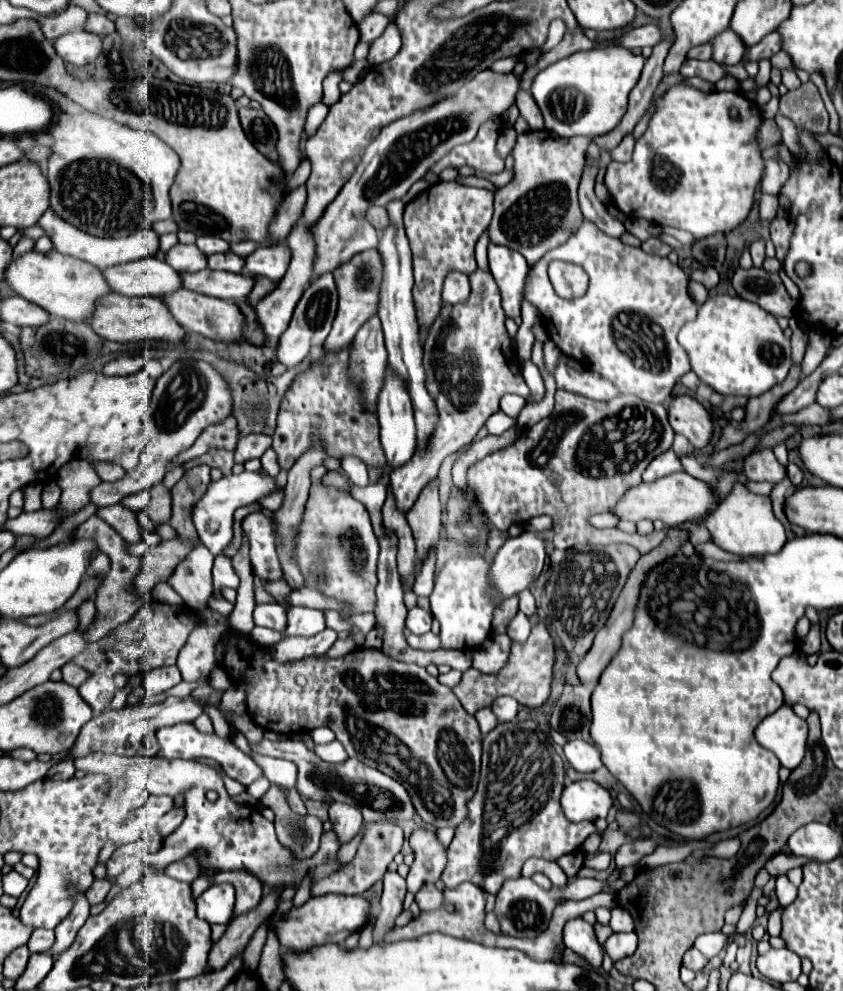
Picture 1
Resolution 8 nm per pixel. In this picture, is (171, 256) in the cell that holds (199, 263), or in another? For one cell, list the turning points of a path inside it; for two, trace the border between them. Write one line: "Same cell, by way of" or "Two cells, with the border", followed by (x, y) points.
Same cell, by way of (185, 259)

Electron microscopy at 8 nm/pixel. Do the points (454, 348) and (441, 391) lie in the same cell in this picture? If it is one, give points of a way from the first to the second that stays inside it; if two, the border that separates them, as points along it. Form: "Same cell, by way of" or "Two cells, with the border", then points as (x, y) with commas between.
Same cell, by way of (448, 370)

